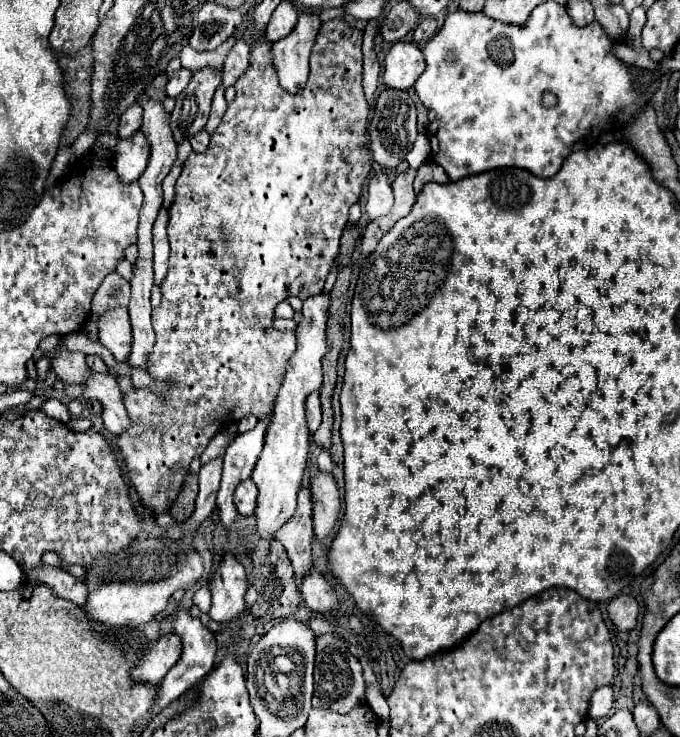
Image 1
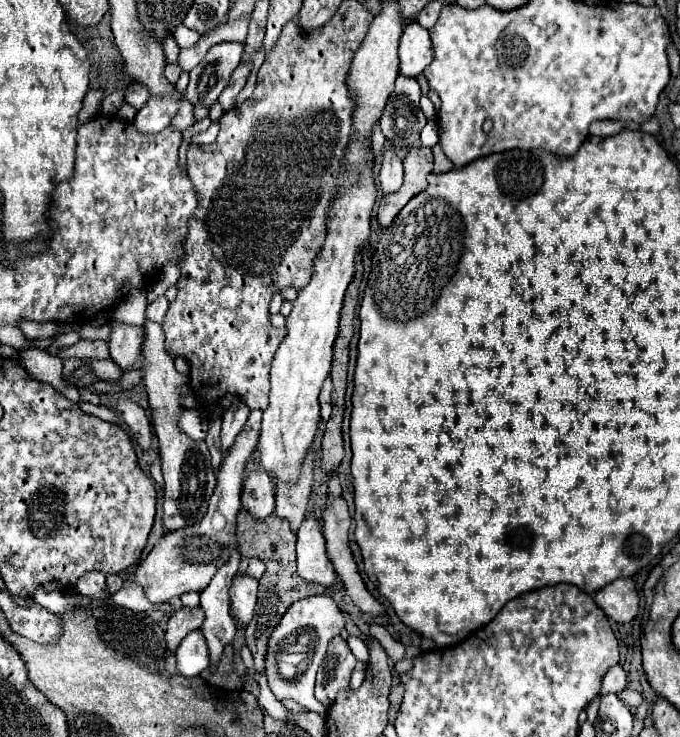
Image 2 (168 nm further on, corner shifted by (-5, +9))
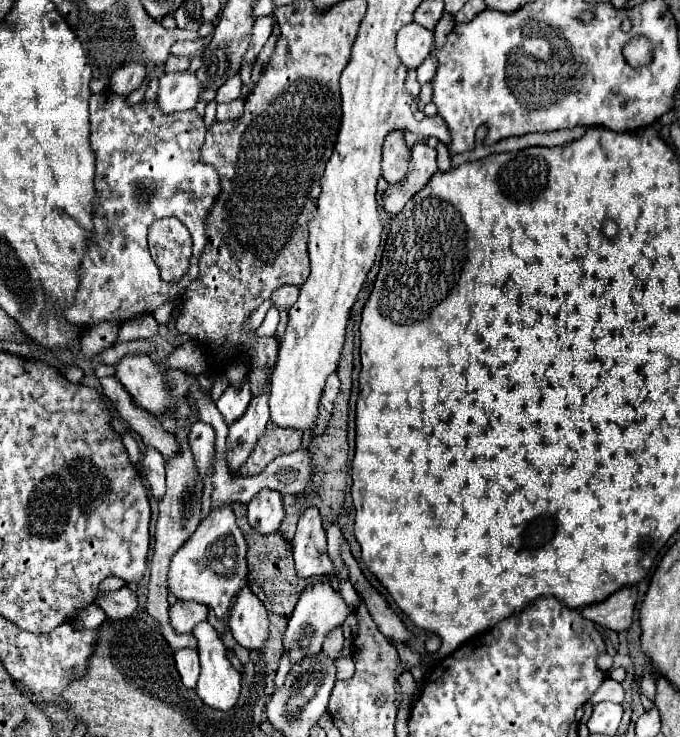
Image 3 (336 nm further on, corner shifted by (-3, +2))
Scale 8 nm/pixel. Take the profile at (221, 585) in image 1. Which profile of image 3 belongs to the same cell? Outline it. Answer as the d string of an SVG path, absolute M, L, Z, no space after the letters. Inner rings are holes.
M247 586L241 588L231 608L229 626L237 644L247 650L261 650L267 642L269 636L267 610Z

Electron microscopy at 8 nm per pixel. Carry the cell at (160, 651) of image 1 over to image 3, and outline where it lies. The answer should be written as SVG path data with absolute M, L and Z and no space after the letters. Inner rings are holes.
M177 600L175 604L171 604L169 618L171 618L171 626L175 628L175 632L187 634L199 622L207 620L207 606L195 600Z

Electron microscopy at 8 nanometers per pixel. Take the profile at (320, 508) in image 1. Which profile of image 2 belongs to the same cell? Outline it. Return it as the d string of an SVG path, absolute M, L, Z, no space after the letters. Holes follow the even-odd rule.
M327 497L325 501L325 509L321 513L321 523L323 523L323 537L327 541L327 555L337 571L337 577L339 581L345 585L345 593L353 599L353 603L363 611L363 613L371 613L371 615L379 615L383 613L383 605L367 591L367 587L363 585L363 579L357 571L357 565L353 561L353 555L351 555L351 549L349 549L349 525L351 525L351 519L349 519L349 511L347 511L347 503L343 497Z

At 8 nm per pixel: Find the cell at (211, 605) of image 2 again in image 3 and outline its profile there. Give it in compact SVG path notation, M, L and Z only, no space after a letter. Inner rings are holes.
M203 622L193 628L193 636L199 642L197 648L199 648L199 660L201 660L201 676L197 682L199 698L211 708L219 708L219 710L233 708L239 698L239 692L241 692L241 674L227 660L227 656L225 656L227 650L225 650L223 642L219 640L217 630L209 622Z

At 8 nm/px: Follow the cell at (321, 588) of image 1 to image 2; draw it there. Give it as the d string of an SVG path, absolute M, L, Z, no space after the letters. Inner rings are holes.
M309 515L297 533L297 573L309 583L331 587L337 573L325 553L325 539L319 521Z

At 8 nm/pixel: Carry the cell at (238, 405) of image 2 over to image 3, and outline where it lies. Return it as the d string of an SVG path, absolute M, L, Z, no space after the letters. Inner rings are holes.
M247 378L241 380L241 384L229 384L227 390L219 396L215 402L219 412L223 414L225 422L231 424L233 420L241 418L249 406L251 400L251 388L247 388Z

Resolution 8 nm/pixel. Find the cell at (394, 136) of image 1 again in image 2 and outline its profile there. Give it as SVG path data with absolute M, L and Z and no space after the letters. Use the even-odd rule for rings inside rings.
M399 75L379 121L389 147L405 151L419 141L419 133L427 123L419 99L421 91L417 79Z

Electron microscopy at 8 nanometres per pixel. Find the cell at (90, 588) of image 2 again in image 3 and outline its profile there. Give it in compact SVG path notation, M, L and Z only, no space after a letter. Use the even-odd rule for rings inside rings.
M123 586L121 590L115 590L115 592L109 592L105 596L99 596L95 600L95 604L99 608L103 608L103 612L109 616L109 618L129 618L135 610L137 610L137 594L131 592L127 586Z

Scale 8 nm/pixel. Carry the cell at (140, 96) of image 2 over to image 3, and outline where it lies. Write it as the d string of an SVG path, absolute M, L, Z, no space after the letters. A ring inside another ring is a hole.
M127 62L127 64L119 66L113 72L113 76L111 76L111 90L115 94L129 96L135 88L141 86L145 74L147 74L147 68L145 68L143 62Z

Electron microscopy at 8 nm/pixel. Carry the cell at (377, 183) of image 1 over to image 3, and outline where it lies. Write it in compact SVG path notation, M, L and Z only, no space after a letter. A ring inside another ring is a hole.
M391 130L385 136L385 144L383 144L383 160L381 160L383 178L389 184L401 182L407 174L409 160L411 160L411 148L405 142L403 130Z

